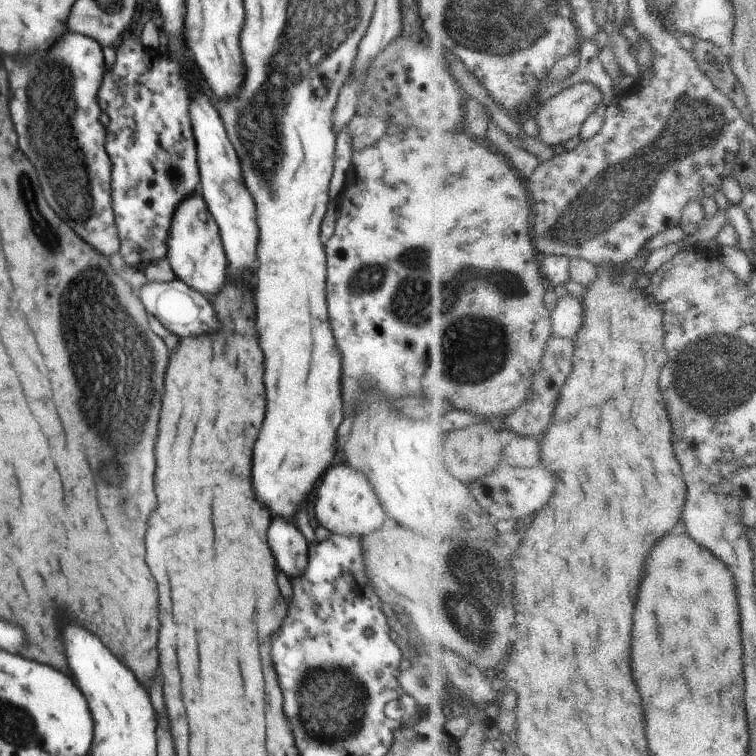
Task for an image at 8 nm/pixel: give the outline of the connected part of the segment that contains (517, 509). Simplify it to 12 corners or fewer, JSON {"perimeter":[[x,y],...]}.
{"perimeter":[[513,467],[471,485],[495,520],[538,514],[556,492],[550,470]]}

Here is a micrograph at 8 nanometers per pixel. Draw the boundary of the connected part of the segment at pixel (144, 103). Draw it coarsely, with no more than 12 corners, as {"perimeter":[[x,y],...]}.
{"perimeter":[[129,33],[98,102],[130,266],[200,188],[179,62]]}

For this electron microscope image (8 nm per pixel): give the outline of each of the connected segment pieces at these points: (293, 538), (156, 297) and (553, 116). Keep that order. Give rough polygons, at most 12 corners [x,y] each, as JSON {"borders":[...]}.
{"borders":[[[286,520],[268,530],[276,568],[301,577],[309,563],[304,535]],[[178,278],[138,296],[176,336],[218,328],[212,304]],[[594,83],[572,85],[536,116],[538,138],[553,148],[581,136],[603,106]]]}

